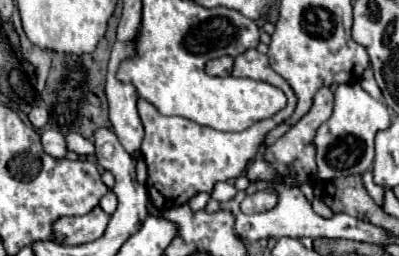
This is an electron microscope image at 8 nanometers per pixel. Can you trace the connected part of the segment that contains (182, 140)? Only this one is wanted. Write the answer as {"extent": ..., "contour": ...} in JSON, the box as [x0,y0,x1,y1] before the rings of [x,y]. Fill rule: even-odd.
{"extent":[138,49,298,211],"contour":[[[256,49],[244,51],[242,55],[238,55],[234,59],[232,75],[260,79],[260,81],[266,81],[274,87],[280,87],[288,97],[288,105],[278,115],[264,119],[264,121],[258,121],[240,133],[222,133],[222,131],[216,131],[210,127],[202,127],[202,125],[198,125],[190,119],[184,119],[184,117],[166,117],[156,107],[146,103],[144,99],[138,99],[138,113],[140,113],[142,125],[146,129],[146,135],[142,141],[142,159],[148,165],[146,189],[148,189],[150,201],[160,211],[184,205],[184,203],[188,203],[188,199],[192,199],[200,191],[210,193],[214,183],[218,183],[218,181],[228,181],[228,179],[240,177],[240,173],[244,173],[248,161],[262,147],[268,131],[272,131],[282,121],[290,119],[290,115],[294,113],[294,107],[298,101],[294,95],[294,89],[290,87],[290,83],[286,79],[282,79],[270,67],[266,55],[258,53]]]}

